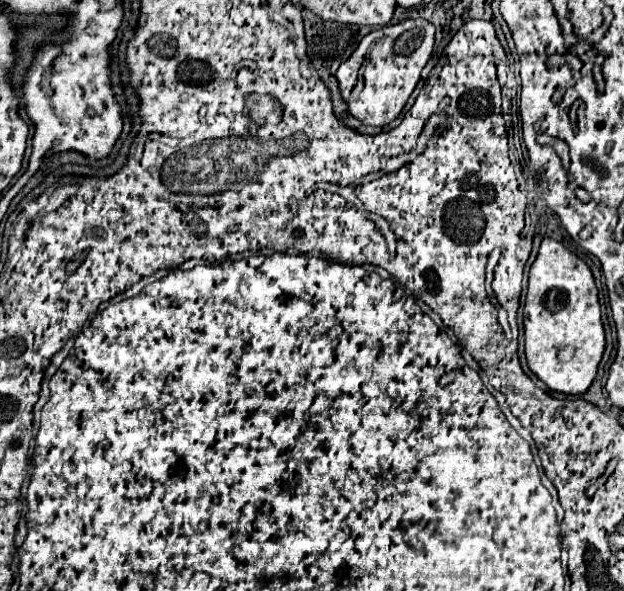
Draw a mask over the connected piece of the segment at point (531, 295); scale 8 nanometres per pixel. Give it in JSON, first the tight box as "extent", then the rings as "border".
{"extent":[524,237,605,395],"border":[[[545,237],[529,271],[524,305],[525,357],[529,369],[551,389],[565,395],[583,395],[605,351],[601,307],[591,269],[555,239]]]}

